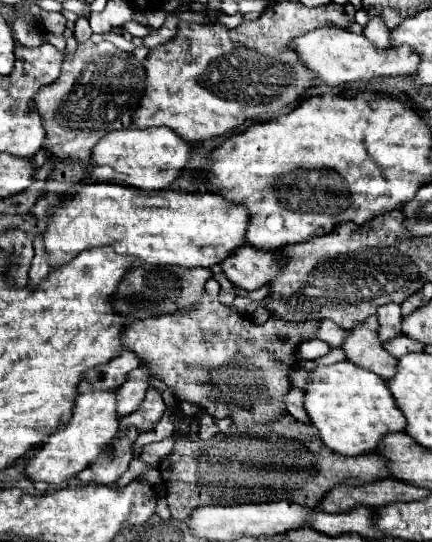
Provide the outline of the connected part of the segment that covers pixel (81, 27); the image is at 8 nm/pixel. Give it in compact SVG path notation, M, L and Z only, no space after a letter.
M80 17L80 19L76 21L76 25L74 25L74 37L76 37L76 41L78 41L78 43L88 41L90 35L92 35L92 29L90 29L90 25L88 25L88 19L86 19L86 17Z

